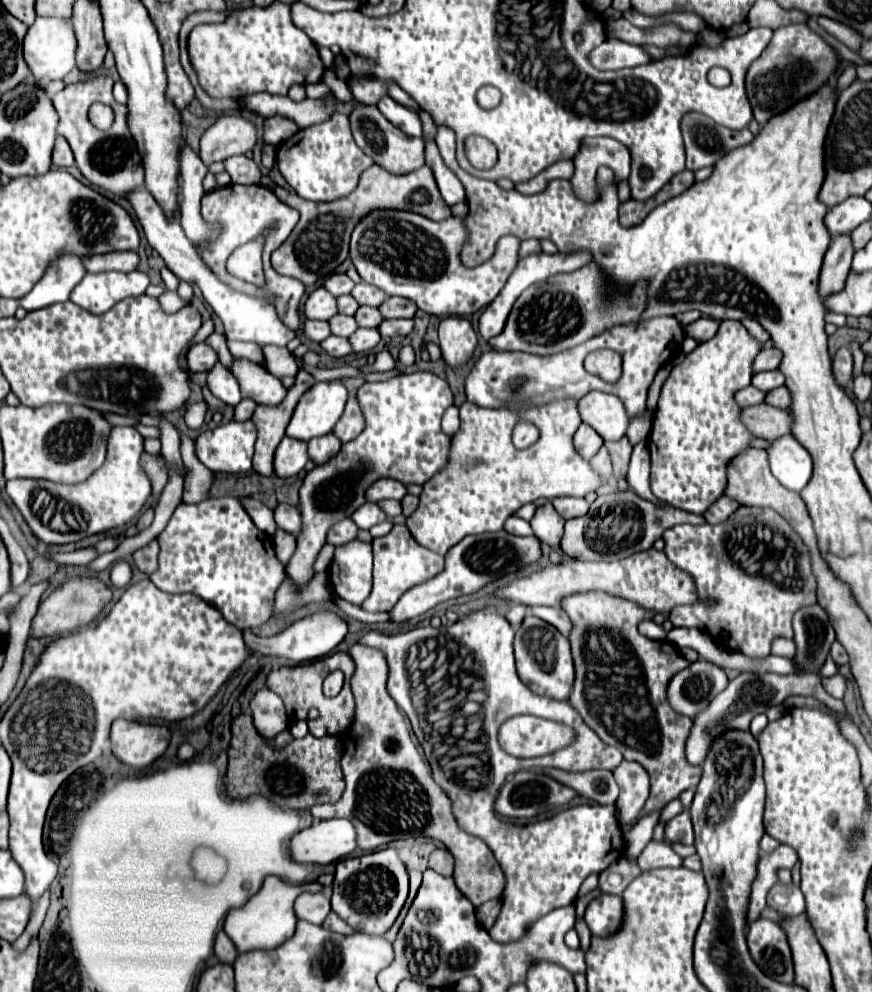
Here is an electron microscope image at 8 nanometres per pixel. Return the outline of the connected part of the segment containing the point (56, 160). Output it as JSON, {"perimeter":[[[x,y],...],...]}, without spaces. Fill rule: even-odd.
{"perimeter":[[[62,136],[56,138],[56,146],[54,146],[54,152],[52,152],[52,164],[56,168],[70,168],[70,166],[74,166],[72,150],[70,150],[66,138],[62,138]]]}

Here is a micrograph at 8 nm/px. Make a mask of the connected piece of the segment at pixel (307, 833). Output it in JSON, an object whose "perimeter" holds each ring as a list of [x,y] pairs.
{"perimeter":[[[314,820],[312,826],[290,838],[290,858],[300,864],[330,864],[356,848],[356,830],[350,820]]]}

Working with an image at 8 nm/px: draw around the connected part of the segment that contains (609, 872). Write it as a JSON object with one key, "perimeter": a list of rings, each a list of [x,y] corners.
{"perimeter":[[[622,860],[620,864],[612,864],[600,874],[600,890],[610,894],[620,894],[638,874],[640,874],[640,868],[626,860]]]}

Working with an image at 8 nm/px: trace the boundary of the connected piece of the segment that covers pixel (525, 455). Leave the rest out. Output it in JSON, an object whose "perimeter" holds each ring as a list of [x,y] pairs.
{"perimeter":[[[556,400],[544,406],[524,410],[524,418],[536,424],[540,430],[538,442],[524,450],[518,450],[512,444],[512,430],[518,418],[520,414],[506,408],[490,410],[480,408],[472,402],[464,402],[460,406],[460,430],[452,436],[448,464],[424,484],[418,508],[414,510],[412,516],[406,518],[406,526],[418,544],[434,550],[436,554],[446,554],[464,536],[502,530],[506,518],[514,514],[514,510],[518,510],[528,502],[534,502],[536,498],[550,500],[558,496],[584,496],[588,492],[594,492],[600,484],[604,484],[604,480],[598,478],[594,470],[590,470],[590,464],[574,450],[572,436],[582,424],[574,400]]]}

